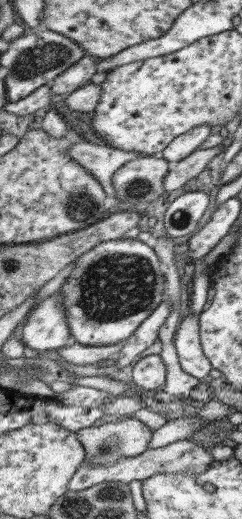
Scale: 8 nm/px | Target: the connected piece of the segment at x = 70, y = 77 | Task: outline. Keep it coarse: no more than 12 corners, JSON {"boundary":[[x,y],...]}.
{"boundary":[[83,55],[49,84],[52,94],[71,93],[89,82],[97,58]]}

